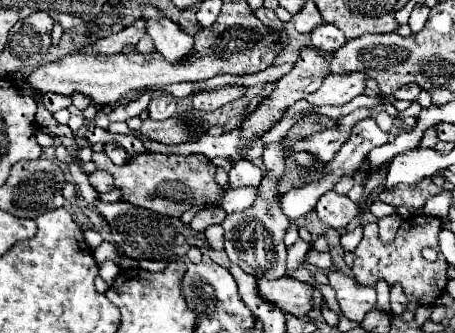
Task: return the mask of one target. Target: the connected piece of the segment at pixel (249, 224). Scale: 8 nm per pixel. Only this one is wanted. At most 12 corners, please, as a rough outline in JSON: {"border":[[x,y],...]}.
{"border":[[280,143],[268,169],[256,207],[222,221],[224,251],[256,279],[286,271],[282,237],[290,219],[274,203],[284,173]]}

